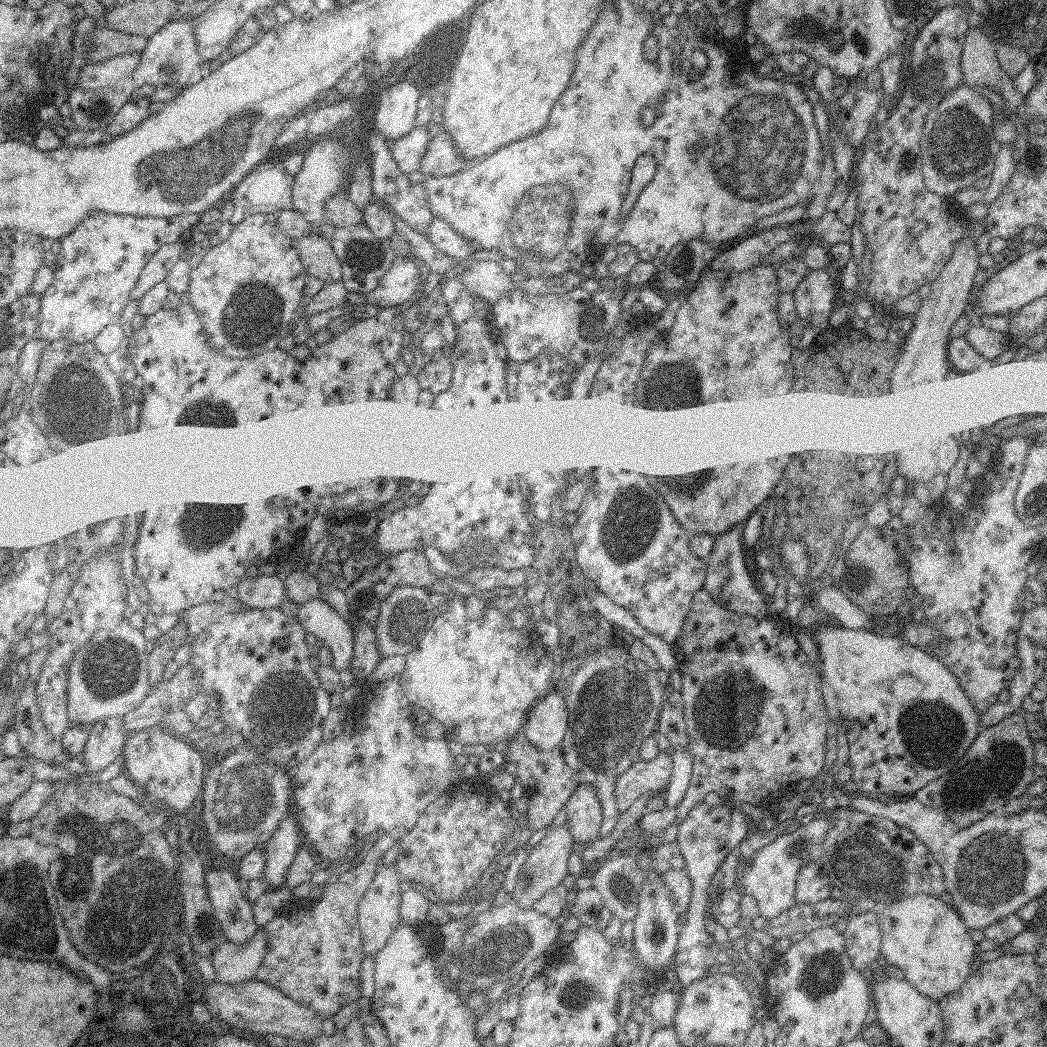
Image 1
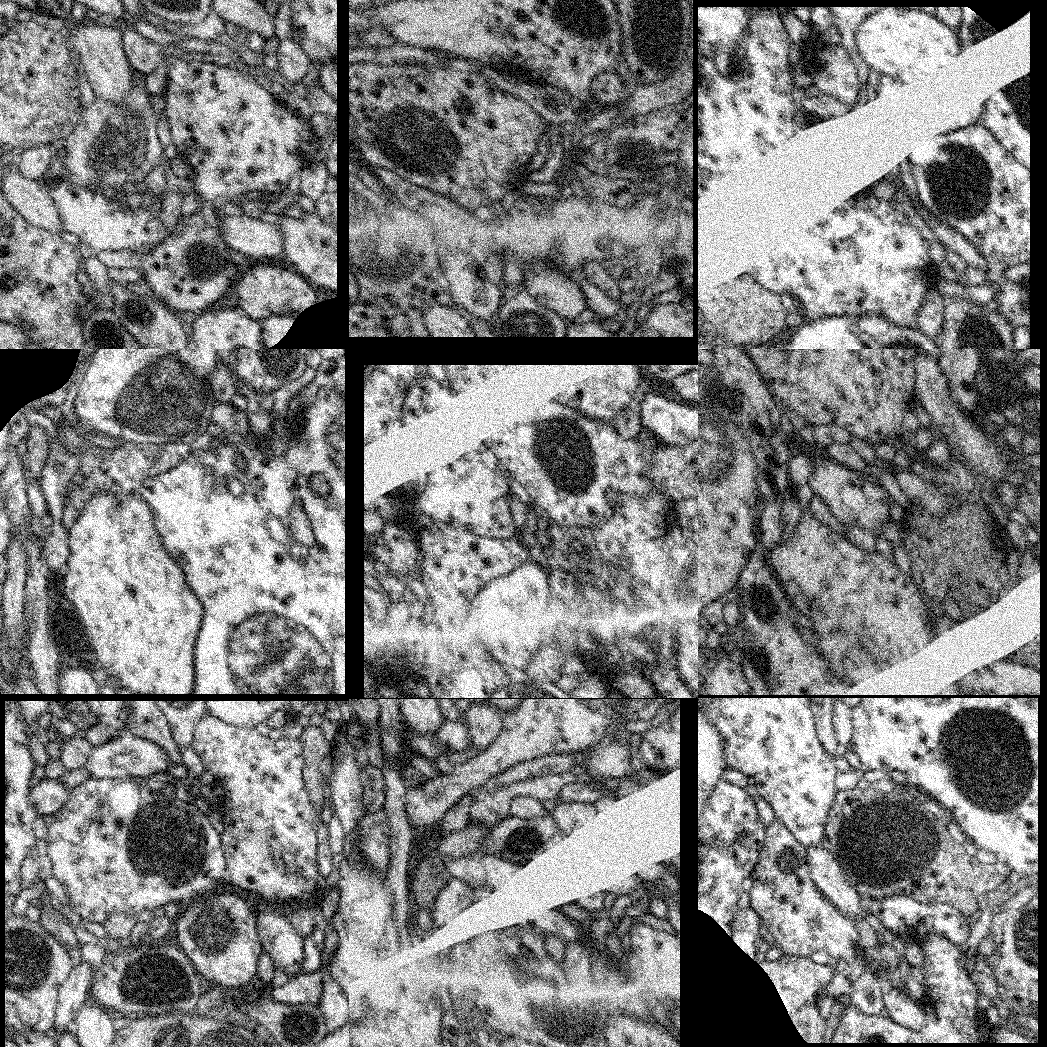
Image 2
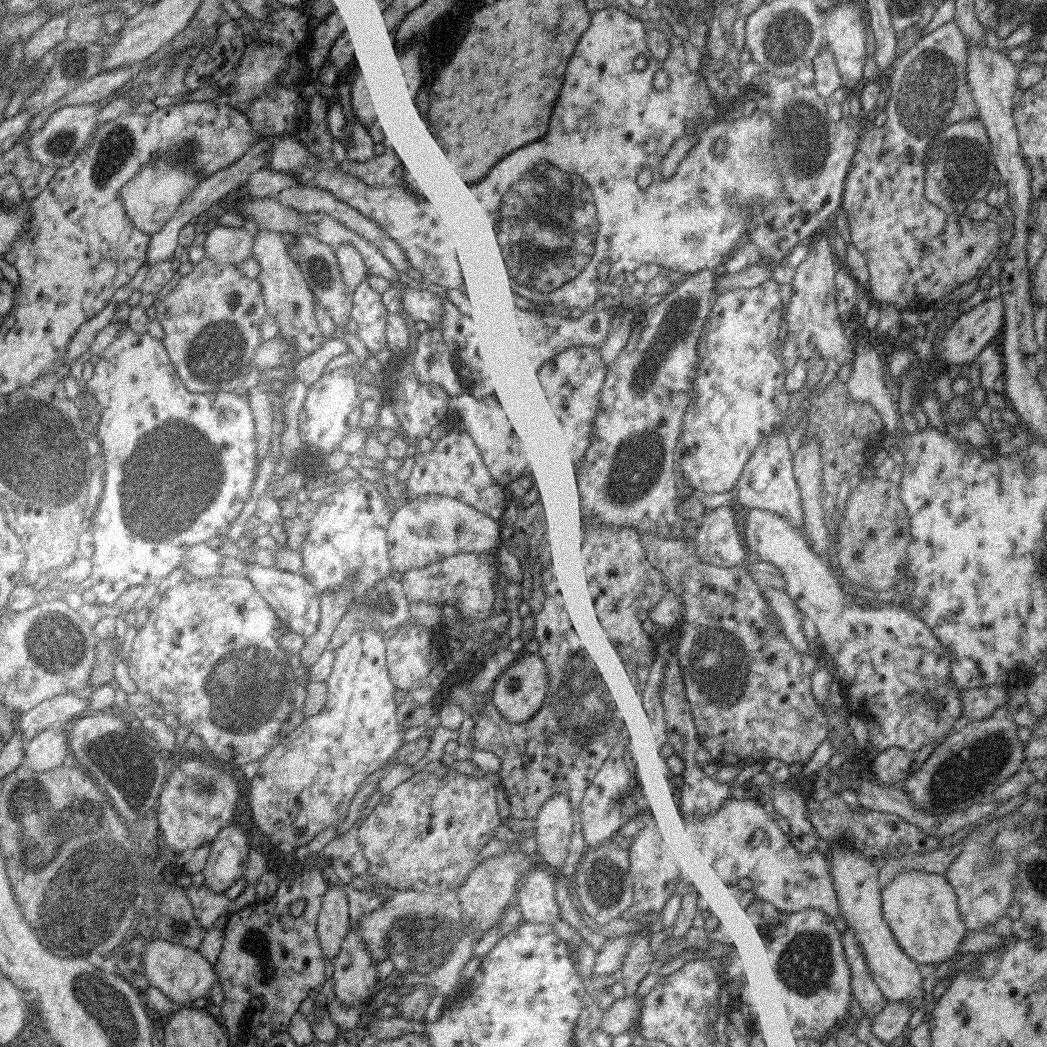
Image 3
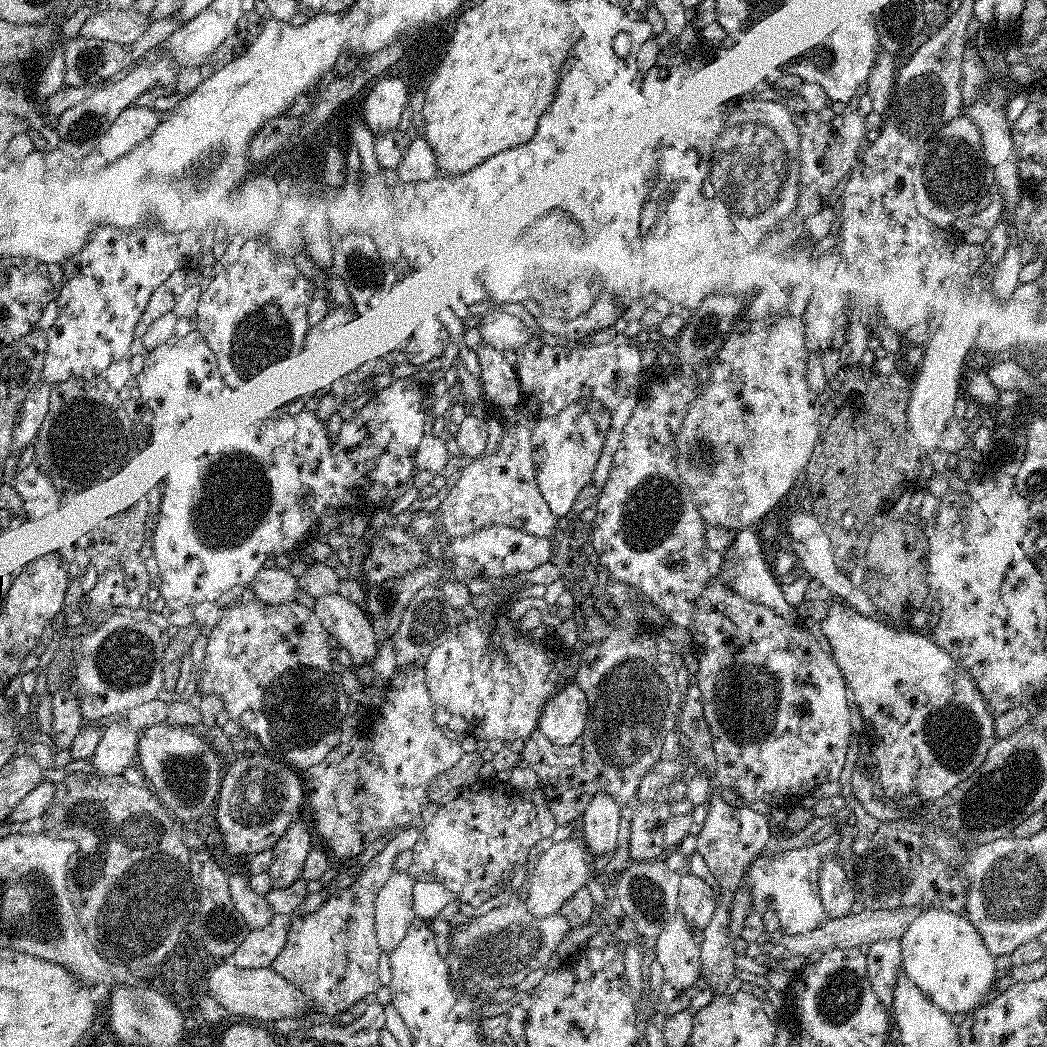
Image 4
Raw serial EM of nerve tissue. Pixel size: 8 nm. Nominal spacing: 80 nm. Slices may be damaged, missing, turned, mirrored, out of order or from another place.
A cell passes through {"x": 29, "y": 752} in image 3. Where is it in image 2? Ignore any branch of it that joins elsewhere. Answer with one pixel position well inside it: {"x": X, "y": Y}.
{"x": 96, "y": 1031}

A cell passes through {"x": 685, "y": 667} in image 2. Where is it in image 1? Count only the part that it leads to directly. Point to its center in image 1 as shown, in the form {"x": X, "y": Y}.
{"x": 547, "y": 728}

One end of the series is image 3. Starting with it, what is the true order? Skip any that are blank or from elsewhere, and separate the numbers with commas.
3, 2, 4, 1

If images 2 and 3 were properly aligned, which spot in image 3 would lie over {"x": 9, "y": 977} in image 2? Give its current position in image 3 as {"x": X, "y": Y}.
{"x": 44, "y": 644}

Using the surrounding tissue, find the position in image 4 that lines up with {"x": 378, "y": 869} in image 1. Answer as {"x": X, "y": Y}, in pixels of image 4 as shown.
{"x": 400, "y": 862}

